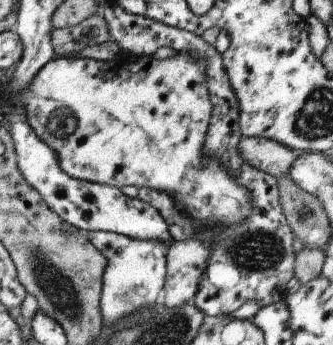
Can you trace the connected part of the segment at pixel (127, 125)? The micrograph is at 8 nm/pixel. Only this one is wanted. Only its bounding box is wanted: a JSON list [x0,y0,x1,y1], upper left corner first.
[18,50,254,308]

